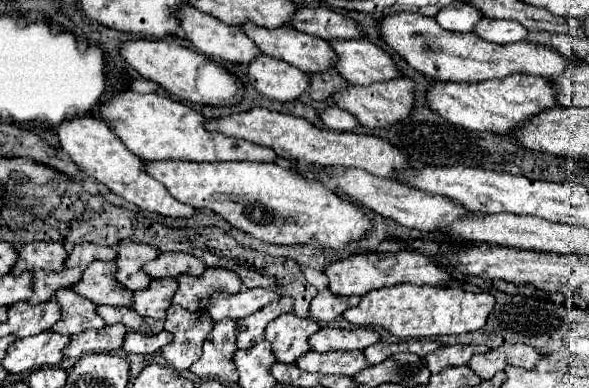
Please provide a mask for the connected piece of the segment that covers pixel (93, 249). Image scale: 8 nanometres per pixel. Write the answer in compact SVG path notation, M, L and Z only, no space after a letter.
M77 244L73 248L73 256L69 254L69 258L65 260L65 266L67 268L73 268L73 266L81 266L81 268L87 268L93 260L105 260L105 262L111 262L115 260L117 252L113 248L107 248L107 246L99 246L99 244Z

